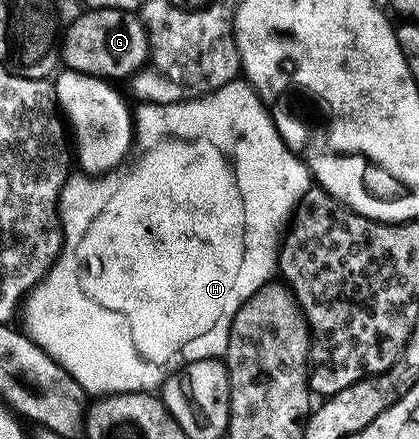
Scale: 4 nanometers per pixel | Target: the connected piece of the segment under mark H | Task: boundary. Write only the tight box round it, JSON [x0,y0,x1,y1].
[21,81,313,397]

